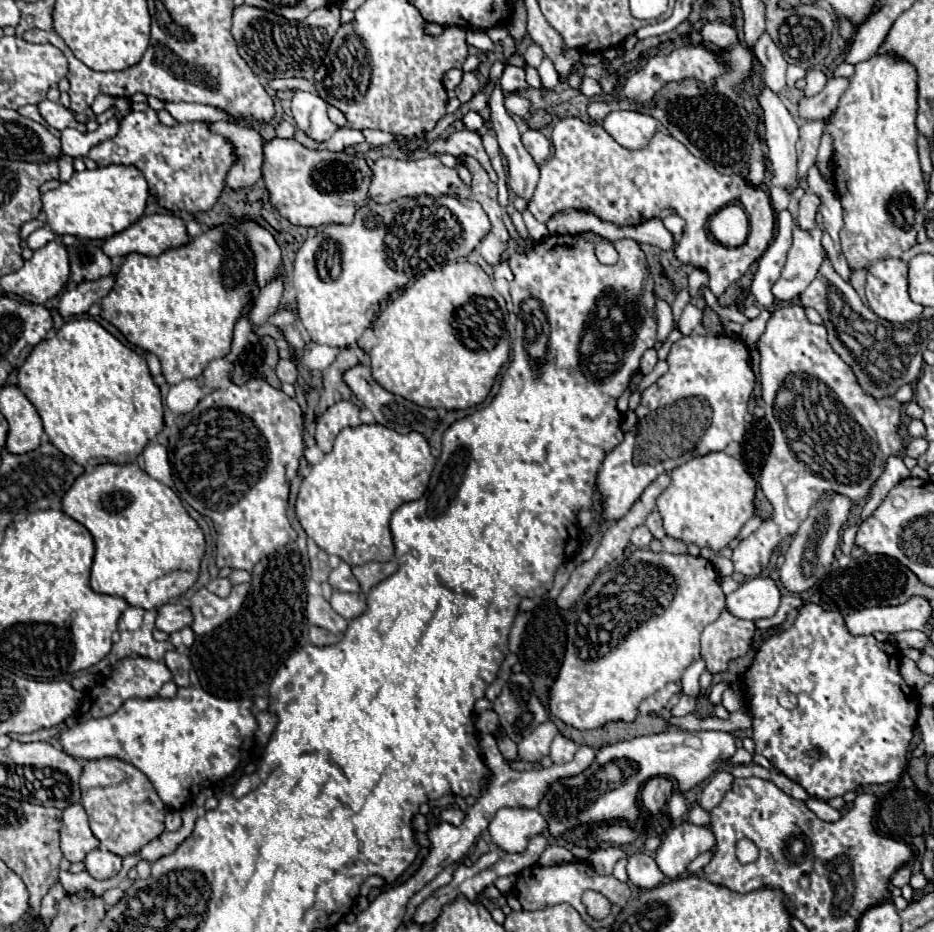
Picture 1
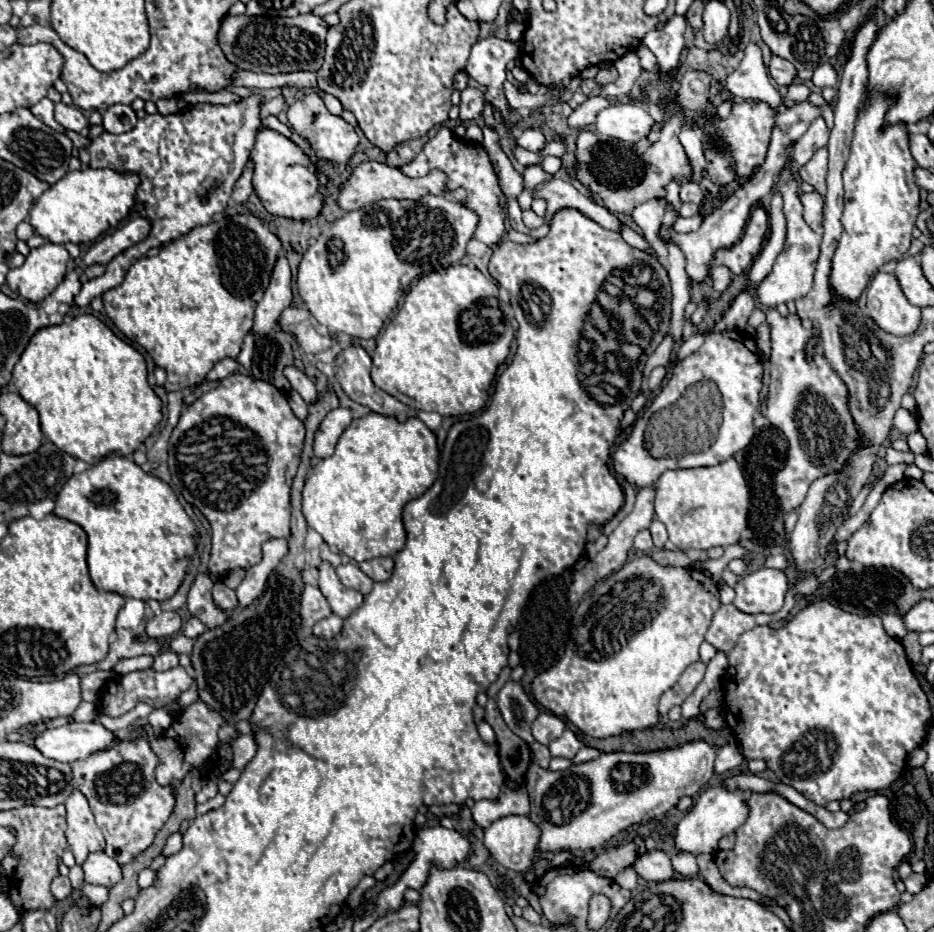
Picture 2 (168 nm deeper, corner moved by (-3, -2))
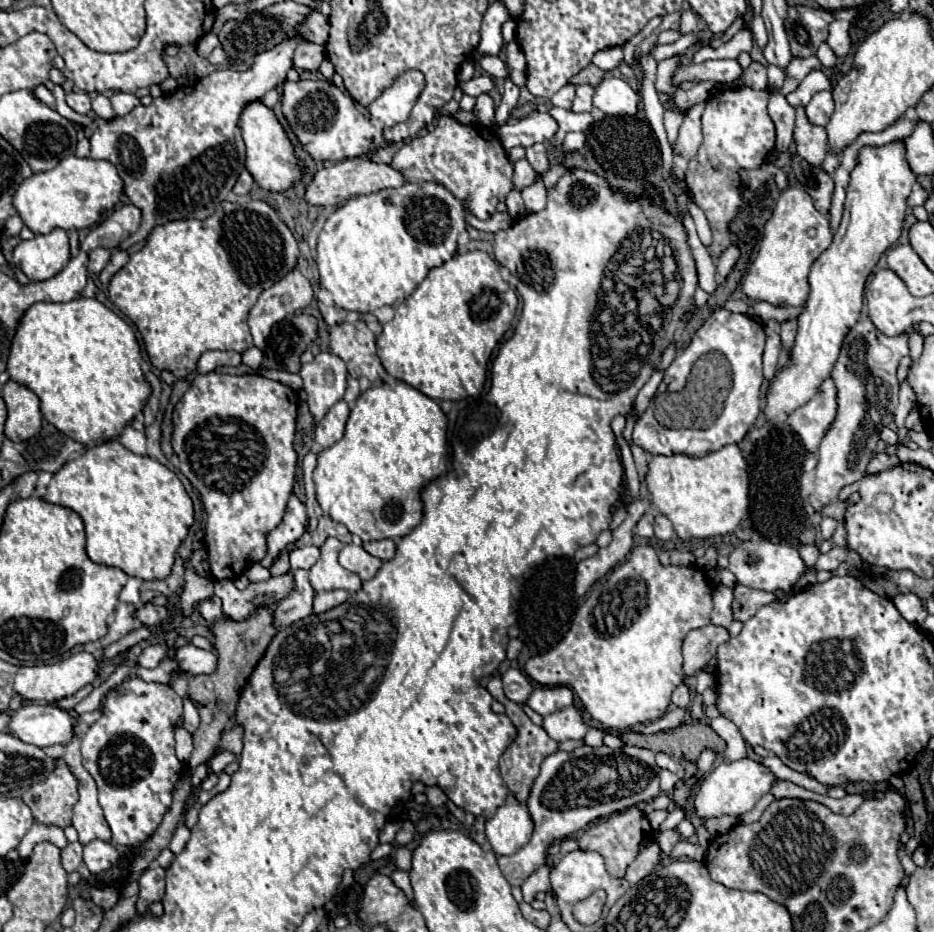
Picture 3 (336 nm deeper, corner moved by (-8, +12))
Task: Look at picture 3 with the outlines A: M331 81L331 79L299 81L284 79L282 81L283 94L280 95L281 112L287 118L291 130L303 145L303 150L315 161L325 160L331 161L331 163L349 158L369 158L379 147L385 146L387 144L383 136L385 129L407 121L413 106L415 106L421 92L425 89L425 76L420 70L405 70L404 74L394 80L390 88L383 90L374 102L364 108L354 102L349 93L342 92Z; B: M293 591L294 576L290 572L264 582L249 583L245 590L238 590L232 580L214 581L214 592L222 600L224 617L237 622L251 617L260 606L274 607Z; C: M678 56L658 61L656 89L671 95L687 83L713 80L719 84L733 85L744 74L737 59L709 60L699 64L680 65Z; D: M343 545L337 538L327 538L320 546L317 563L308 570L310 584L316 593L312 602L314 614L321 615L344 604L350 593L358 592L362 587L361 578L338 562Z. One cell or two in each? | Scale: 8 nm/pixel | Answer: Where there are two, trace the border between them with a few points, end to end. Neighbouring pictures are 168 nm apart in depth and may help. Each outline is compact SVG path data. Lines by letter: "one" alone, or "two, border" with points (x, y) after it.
A: one
B: one
C: two, border (679, 64), (671, 77), (671, 83), (678, 87)
D: two, border (350, 592), (343, 588), (336, 588), (316, 593)

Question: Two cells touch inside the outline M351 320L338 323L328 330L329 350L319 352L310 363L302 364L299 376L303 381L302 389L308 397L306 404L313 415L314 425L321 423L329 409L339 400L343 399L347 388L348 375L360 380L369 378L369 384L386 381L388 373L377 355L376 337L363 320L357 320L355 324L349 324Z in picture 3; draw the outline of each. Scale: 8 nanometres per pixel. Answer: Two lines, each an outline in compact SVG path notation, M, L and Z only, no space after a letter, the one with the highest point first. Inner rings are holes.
M351 320L338 323L328 330L329 336L329 350L334 352L336 356L339 356L343 362L345 362L348 375L354 376L360 380L369 378L369 384L378 383L380 381L386 381L388 373L377 355L376 337L377 332L373 334L367 324L363 320L357 320L355 324L349 324Z
M330 350L319 352L314 357L312 362L302 364L298 374L308 397L306 404L313 415L314 425L317 425L329 409L343 399L348 371L345 362Z

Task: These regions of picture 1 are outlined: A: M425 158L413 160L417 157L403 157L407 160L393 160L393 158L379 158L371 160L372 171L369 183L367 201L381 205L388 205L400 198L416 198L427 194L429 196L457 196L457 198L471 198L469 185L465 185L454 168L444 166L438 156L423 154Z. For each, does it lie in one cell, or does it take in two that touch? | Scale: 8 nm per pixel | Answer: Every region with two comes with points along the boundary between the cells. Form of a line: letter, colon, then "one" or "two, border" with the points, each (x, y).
A: one

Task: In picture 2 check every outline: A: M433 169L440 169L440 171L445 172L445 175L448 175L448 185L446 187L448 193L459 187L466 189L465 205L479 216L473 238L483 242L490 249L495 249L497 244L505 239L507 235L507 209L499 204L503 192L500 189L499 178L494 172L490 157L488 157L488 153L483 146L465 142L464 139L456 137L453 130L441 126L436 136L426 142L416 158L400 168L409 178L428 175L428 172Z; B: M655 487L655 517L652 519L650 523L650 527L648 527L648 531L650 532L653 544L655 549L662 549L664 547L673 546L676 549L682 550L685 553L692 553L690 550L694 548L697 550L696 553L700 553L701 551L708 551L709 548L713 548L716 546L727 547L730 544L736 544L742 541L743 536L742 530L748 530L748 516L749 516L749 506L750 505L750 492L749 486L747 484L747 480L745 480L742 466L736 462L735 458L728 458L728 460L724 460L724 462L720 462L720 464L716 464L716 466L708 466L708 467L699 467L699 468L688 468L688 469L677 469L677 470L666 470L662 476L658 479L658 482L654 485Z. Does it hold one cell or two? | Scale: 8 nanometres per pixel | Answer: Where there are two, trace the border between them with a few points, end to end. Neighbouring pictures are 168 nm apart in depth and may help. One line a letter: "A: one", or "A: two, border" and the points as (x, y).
A: one
B: two, border (655, 517), (663, 524), (670, 545)

